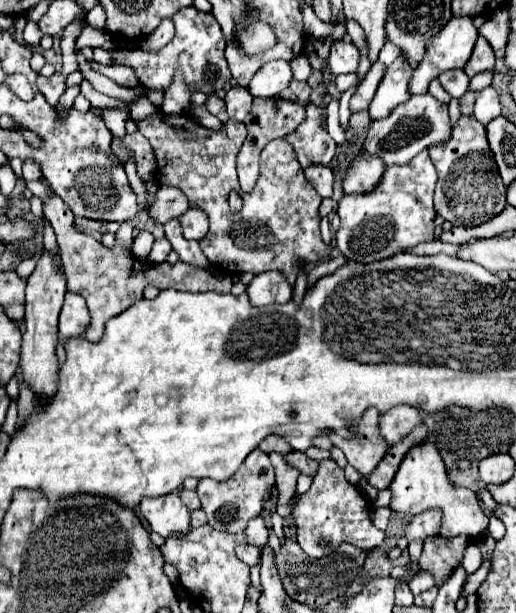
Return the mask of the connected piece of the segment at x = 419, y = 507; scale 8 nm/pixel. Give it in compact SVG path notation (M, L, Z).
M421 442L415 444L403 458L393 482L391 482L391 504L389 508L401 514L421 514L429 508L441 508L443 510L443 524L441 524L441 534L443 536L459 536L459 534L467 534L469 538L475 538L481 530L487 528L487 516L483 514L483 510L477 504L477 496L475 492L467 490L467 488L455 488L449 480L447 480L447 472L445 472L445 464L437 452L437 448L429 442Z

